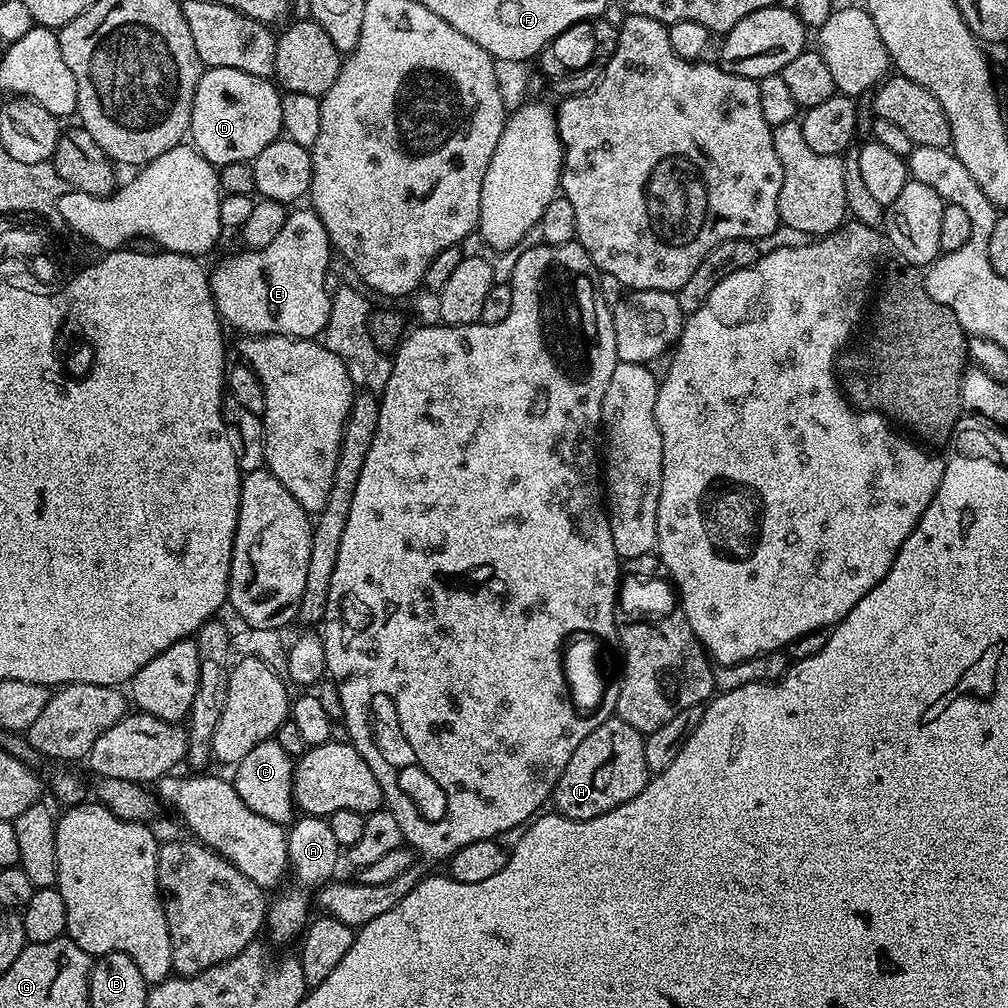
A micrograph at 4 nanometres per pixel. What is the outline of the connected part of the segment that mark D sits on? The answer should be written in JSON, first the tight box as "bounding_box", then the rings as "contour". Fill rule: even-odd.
{"bounding_box":[190,68,281,166],"contour":[[[233,68],[201,71],[194,94],[190,140],[195,149],[215,166],[251,162],[270,142],[281,139],[281,93],[271,79]]]}

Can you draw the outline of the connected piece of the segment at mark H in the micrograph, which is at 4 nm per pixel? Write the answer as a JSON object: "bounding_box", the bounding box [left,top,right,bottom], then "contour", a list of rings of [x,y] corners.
{"bounding_box":[550,719,650,820],"contour":[[[601,719],[596,728],[582,738],[574,754],[570,754],[570,762],[566,762],[566,770],[562,770],[550,797],[559,815],[571,820],[598,818],[622,806],[622,802],[630,802],[630,798],[647,786],[650,773],[646,766],[645,733],[625,720],[611,719]]]}

